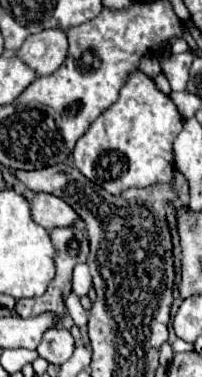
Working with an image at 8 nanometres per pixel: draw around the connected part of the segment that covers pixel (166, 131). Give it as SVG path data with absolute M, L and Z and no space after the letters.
M135 70L123 84L119 100L79 138L73 150L73 162L81 174L109 194L121 194L129 188L171 184L175 172L171 144L181 128L183 116L177 112L173 100L163 94L143 70Z

